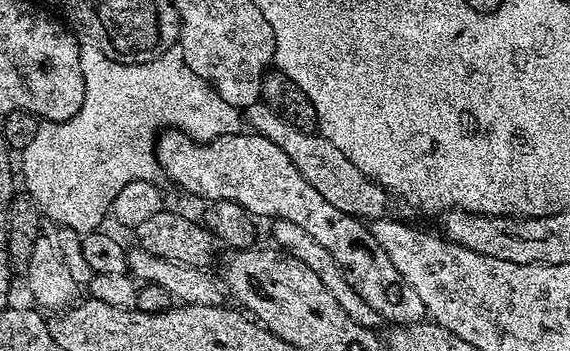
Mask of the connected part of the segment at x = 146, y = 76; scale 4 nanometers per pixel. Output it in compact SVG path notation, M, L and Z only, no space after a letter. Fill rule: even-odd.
M86 42L80 47L80 70L84 74L84 102L80 110L67 120L39 123L32 143L20 154L20 180L26 183L25 195L34 201L47 221L55 220L55 225L81 234L99 231L103 227L102 219L111 215L116 194L120 194L128 182L157 181L160 169L156 141L163 130L187 132L199 142L243 131L243 113L228 106L228 102L184 62L181 47L169 48L152 62L125 64L108 58L100 46Z

